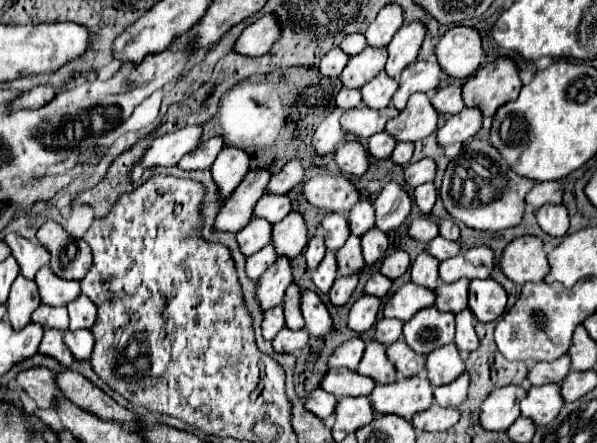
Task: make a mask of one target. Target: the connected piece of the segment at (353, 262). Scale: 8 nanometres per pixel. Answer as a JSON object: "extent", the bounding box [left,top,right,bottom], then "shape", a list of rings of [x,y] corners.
{"extent":[338,236,364,276],"shape":[[[348,236],[346,244],[338,250],[338,274],[346,276],[356,270],[364,268],[364,258],[362,258],[362,244],[358,236]]]}

